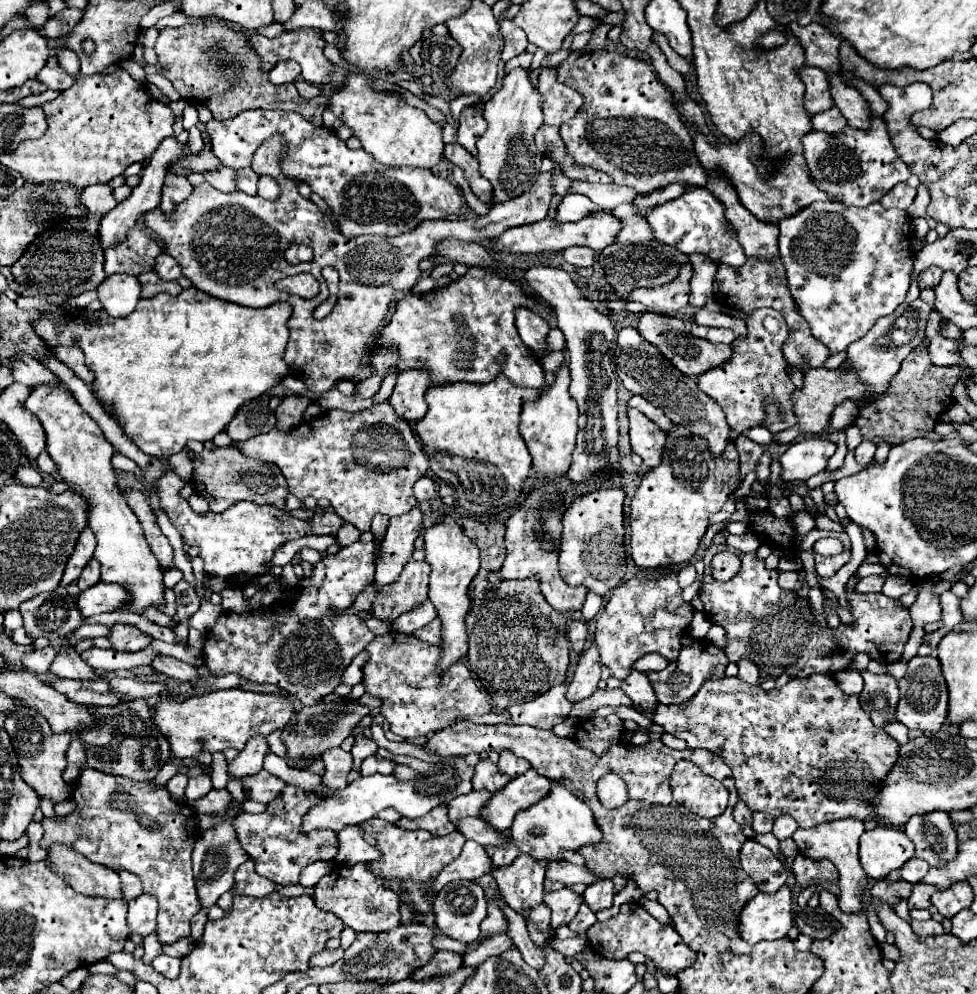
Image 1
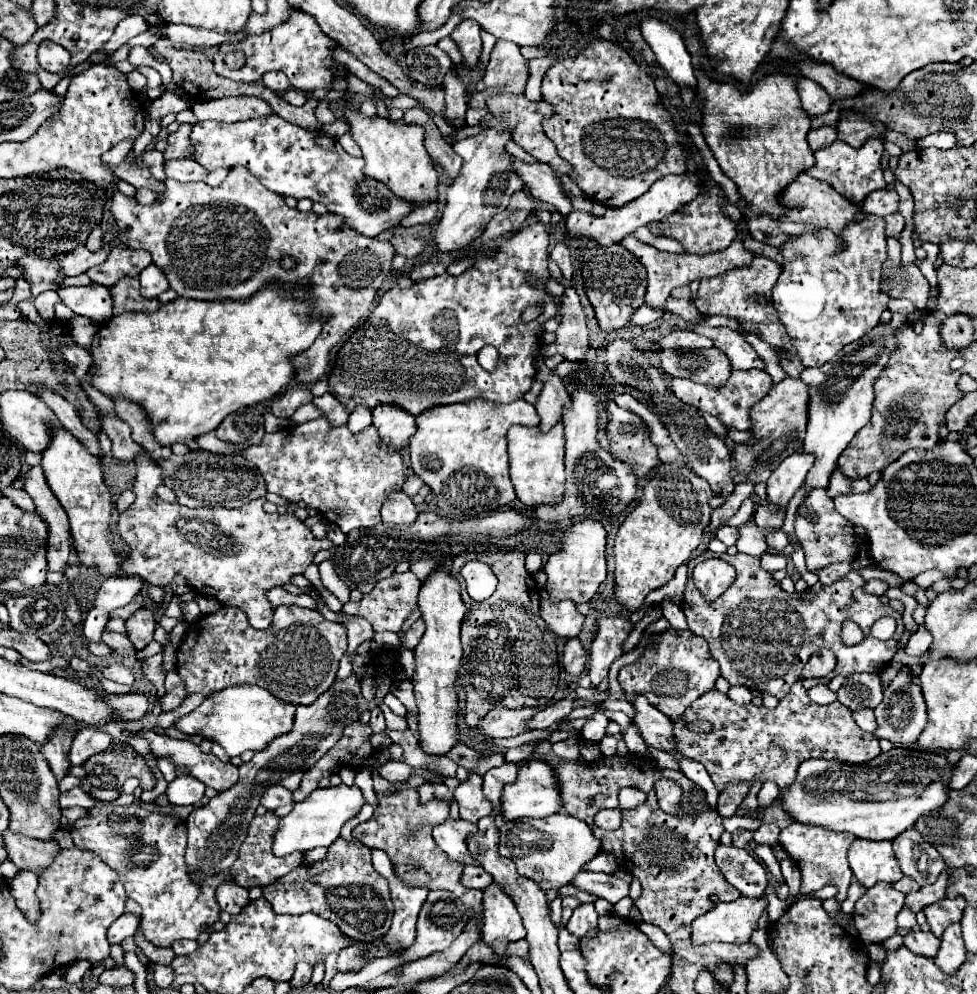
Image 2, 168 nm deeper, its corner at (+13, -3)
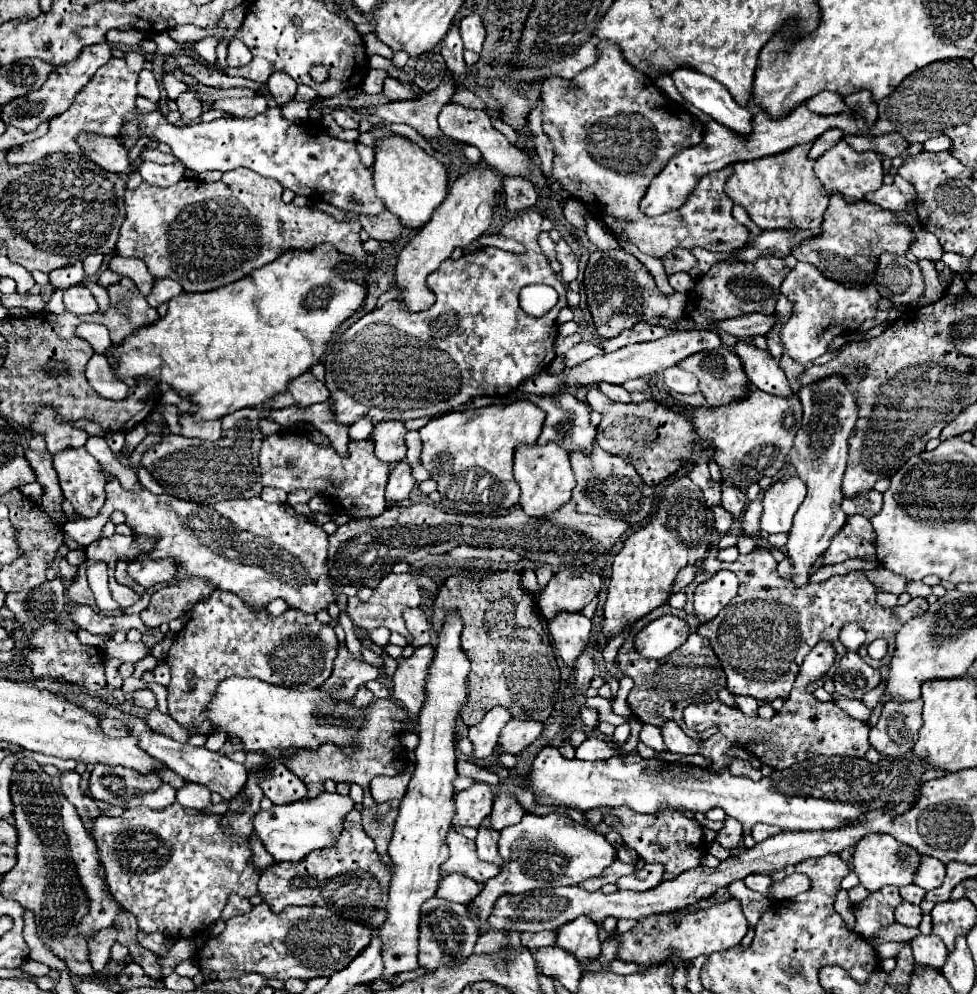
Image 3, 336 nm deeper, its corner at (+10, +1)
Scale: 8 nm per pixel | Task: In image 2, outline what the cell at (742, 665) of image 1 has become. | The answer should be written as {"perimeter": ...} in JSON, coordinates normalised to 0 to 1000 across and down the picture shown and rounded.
{"perimeter":[[[748,690],[746,696],[744,696],[744,700],[746,700],[750,706],[754,706],[756,710],[765,710],[765,708],[769,706],[769,702],[771,702],[771,698],[769,698],[763,690]]]}

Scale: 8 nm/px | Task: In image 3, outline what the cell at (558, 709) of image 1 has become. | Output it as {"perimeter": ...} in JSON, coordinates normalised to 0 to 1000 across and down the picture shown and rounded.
{"perimeter":[[[508,710],[508,712],[504,712],[504,714],[497,716],[497,720],[493,722],[491,728],[487,728],[487,730],[481,732],[479,740],[481,740],[483,748],[485,748],[483,761],[487,765],[497,763],[497,761],[502,761],[506,757],[506,753],[510,751],[510,740],[512,740],[514,732],[518,730],[518,726],[522,722],[524,720],[522,720],[522,716],[518,712]]]}

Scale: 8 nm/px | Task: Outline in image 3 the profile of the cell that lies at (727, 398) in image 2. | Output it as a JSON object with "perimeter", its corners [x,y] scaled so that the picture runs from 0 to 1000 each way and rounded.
{"perimeter":[[[692,368],[680,372],[680,386],[686,394],[696,394],[696,396],[712,396],[716,392],[714,380]]]}

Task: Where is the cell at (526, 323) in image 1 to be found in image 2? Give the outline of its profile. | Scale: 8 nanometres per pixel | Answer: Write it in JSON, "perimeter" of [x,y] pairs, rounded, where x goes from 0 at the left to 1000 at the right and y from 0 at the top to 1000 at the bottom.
{"perimeter":[[[548,360],[548,370],[550,370],[550,380],[556,382],[556,392],[550,400],[550,416],[554,421],[554,435],[562,435],[564,429],[568,429],[570,425],[576,423],[576,410],[580,410],[580,406],[584,406],[582,402],[582,394],[576,388],[572,378],[566,378],[564,372],[556,366],[556,360]]]}

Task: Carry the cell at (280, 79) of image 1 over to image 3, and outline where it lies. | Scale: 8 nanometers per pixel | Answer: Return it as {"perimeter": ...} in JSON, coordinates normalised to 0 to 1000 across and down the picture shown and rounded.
{"perimeter":[[[280,72],[274,78],[274,91],[282,99],[285,107],[289,107],[289,105],[293,105],[293,103],[297,103],[301,99],[303,82],[293,72]]]}

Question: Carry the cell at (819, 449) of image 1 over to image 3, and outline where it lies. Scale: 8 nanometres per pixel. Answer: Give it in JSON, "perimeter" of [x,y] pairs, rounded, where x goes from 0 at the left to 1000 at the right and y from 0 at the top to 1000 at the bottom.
{"perimeter":[[[811,479],[807,483],[796,483],[790,487],[784,497],[782,497],[782,515],[778,529],[786,537],[796,537],[796,535],[809,535],[811,521],[821,507],[825,499],[825,487],[817,481]]]}

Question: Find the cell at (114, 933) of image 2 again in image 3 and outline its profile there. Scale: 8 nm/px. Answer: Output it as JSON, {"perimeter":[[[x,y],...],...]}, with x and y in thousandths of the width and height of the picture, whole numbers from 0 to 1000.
{"perimeter":[[[113,932],[113,934],[100,938],[100,942],[96,942],[96,946],[90,948],[90,952],[92,952],[92,970],[98,978],[102,978],[108,972],[108,968],[113,966],[113,954],[119,948],[119,942],[121,942],[121,934]]]}

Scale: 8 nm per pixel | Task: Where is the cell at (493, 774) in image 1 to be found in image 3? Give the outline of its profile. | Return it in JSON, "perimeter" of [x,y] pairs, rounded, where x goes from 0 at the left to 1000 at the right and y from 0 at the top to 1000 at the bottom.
{"perimeter":[[[485,787],[479,795],[467,797],[465,807],[467,807],[467,819],[465,819],[465,829],[471,831],[483,831],[489,833],[497,821],[502,821],[504,815],[504,793],[502,789],[495,787]]]}

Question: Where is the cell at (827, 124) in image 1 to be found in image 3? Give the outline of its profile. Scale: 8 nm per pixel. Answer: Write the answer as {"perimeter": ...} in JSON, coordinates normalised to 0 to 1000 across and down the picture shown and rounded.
{"perimeter":[[[852,129],[852,131],[845,131],[843,135],[839,135],[835,141],[833,141],[833,145],[831,145],[831,151],[829,151],[829,159],[837,159],[837,157],[841,157],[845,151],[850,151],[856,143],[860,143],[860,139],[862,139],[862,133],[858,131],[858,129]]]}

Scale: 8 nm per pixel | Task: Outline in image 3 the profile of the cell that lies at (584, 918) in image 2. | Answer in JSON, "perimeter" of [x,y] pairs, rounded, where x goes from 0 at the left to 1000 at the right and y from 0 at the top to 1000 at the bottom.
{"perimeter":[[[592,922],[585,928],[579,928],[571,936],[571,952],[588,958],[592,968],[600,964],[610,964],[614,960],[612,930],[602,922]]]}

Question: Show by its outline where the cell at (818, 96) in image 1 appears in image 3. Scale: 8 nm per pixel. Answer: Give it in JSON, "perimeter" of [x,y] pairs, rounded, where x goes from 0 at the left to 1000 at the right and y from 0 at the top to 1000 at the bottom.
{"perimeter":[[[839,93],[835,97],[831,97],[829,101],[823,103],[827,111],[835,113],[835,115],[862,115],[862,113],[868,113],[870,109],[864,105],[862,97],[856,95],[856,93]]]}

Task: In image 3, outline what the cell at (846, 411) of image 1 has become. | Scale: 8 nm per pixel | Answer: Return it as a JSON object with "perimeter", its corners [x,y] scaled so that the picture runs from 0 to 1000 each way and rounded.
{"perimeter":[[[852,376],[827,388],[821,388],[817,400],[823,408],[823,421],[821,433],[817,435],[813,451],[809,453],[809,463],[815,469],[815,477],[821,479],[821,483],[825,485],[827,497],[813,519],[805,553],[813,567],[813,588],[823,590],[827,588],[829,571],[847,551],[854,535],[858,535],[858,531],[862,531],[862,527],[866,525],[866,517],[860,511],[860,485],[866,473],[868,443],[878,425],[878,406],[868,390],[868,382],[862,380],[862,376]]]}

